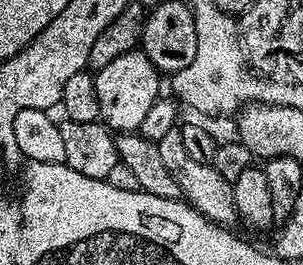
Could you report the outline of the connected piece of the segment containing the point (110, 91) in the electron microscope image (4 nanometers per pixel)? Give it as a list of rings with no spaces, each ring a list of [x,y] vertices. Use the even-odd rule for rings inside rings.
[[[138,48],[131,52],[123,52],[107,68],[96,71],[95,92],[99,95],[100,121],[113,132],[137,132],[140,131],[147,111],[151,104],[162,93],[162,75],[151,64],[151,60],[145,55],[145,51]]]

